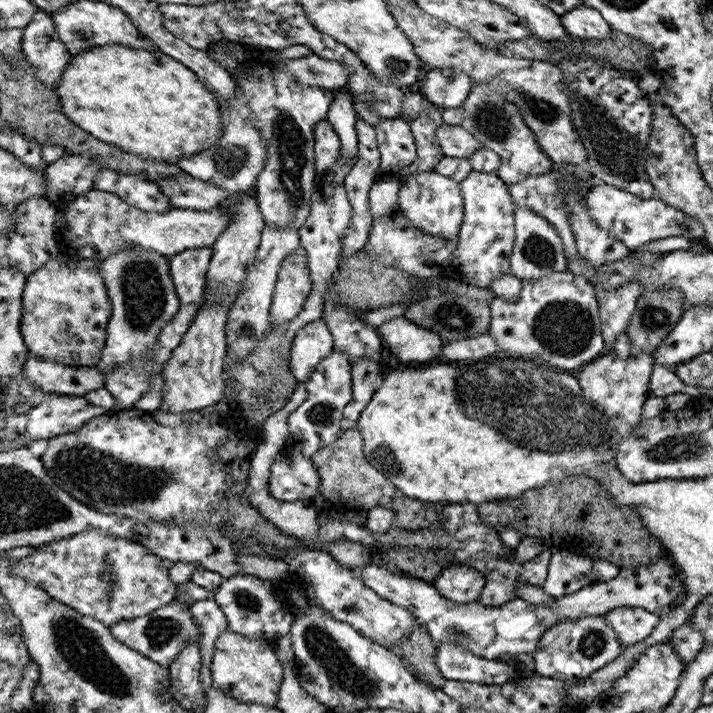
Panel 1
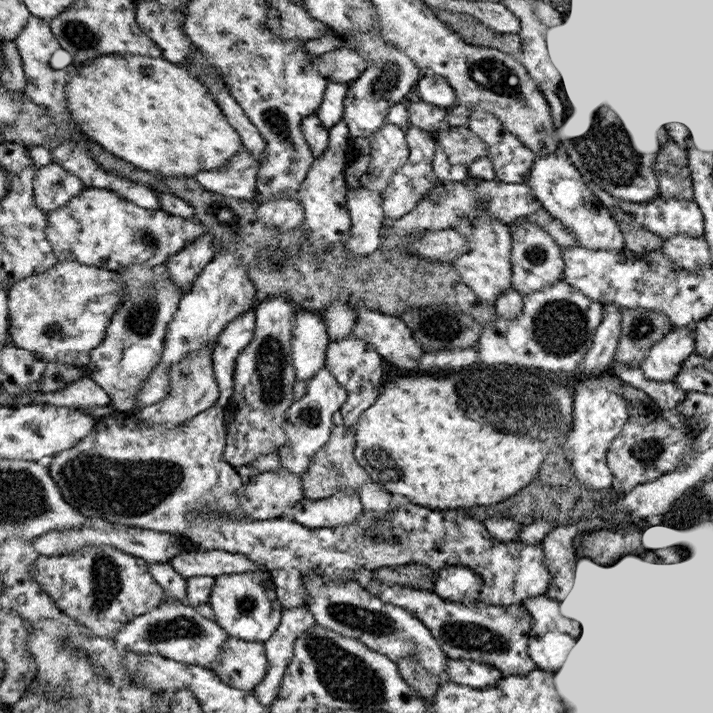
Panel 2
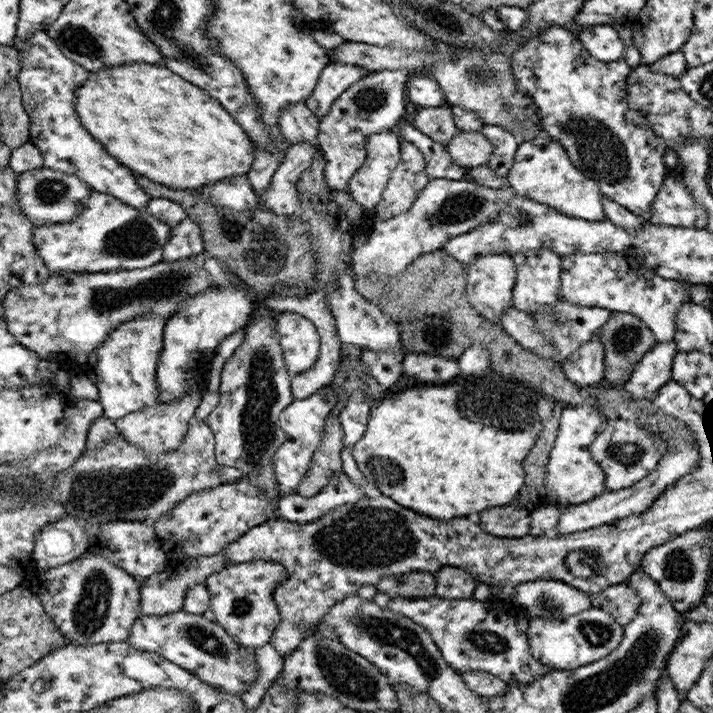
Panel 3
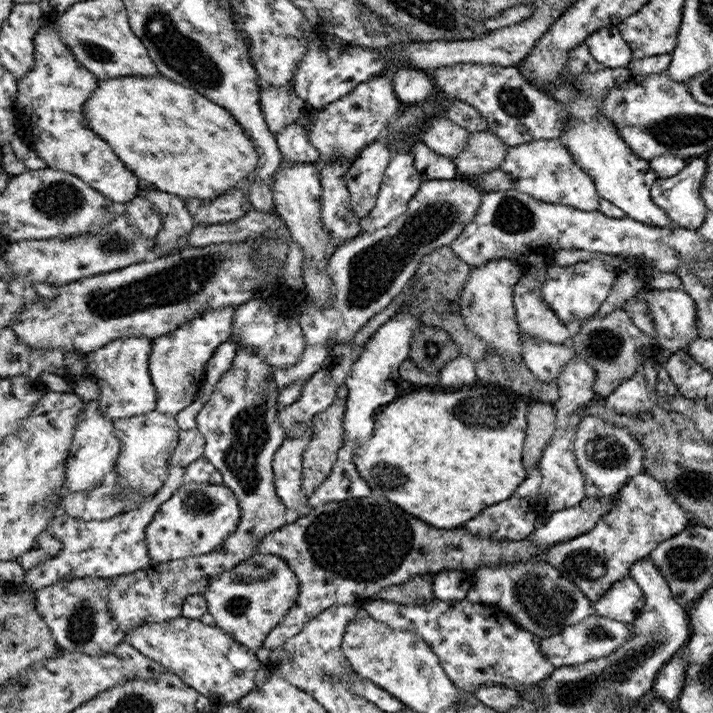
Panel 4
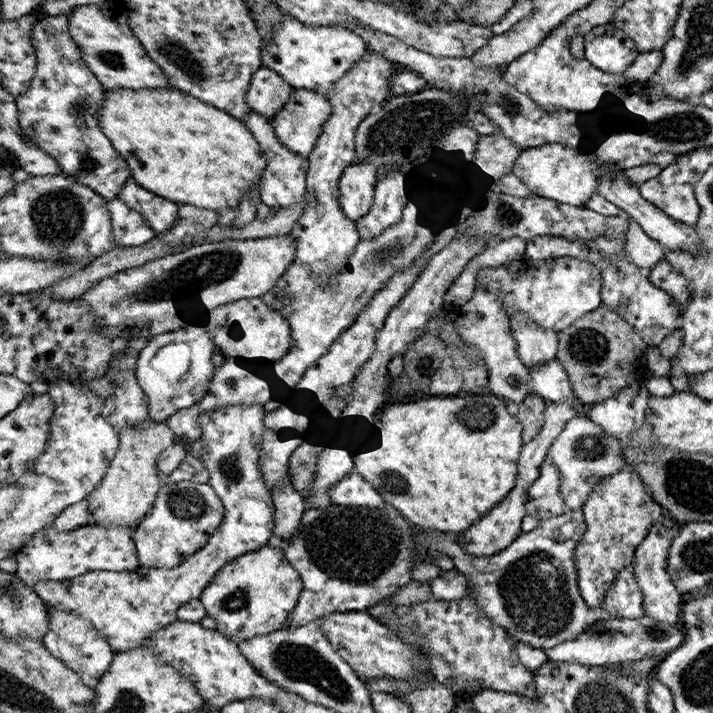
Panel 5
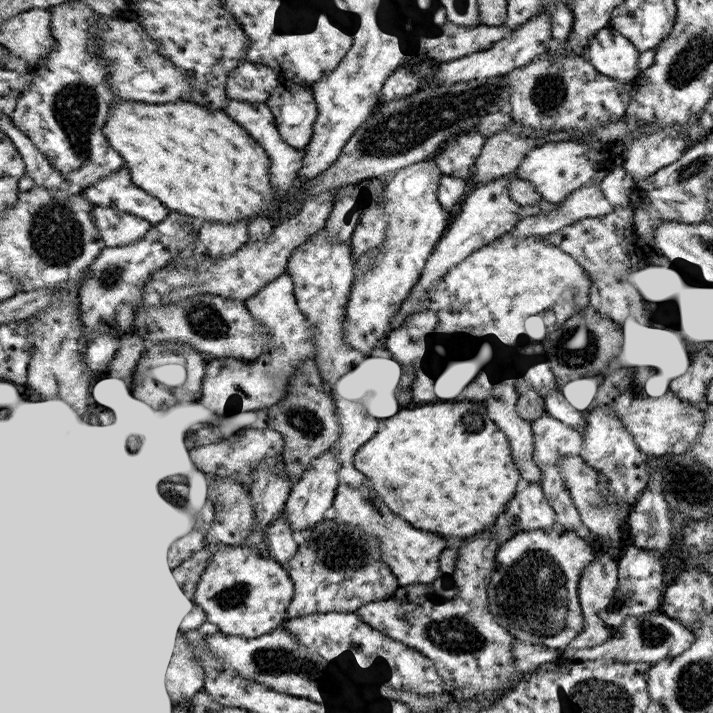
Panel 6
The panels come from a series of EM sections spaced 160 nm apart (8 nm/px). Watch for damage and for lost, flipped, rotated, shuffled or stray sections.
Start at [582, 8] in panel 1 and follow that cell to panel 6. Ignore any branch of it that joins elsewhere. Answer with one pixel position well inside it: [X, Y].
[609, 51]

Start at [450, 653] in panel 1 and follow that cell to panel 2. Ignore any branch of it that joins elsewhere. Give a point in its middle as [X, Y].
[477, 676]

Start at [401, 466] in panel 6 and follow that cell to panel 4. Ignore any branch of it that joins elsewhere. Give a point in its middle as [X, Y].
[445, 457]

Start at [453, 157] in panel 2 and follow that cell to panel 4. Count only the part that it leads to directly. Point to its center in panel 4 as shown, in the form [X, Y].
[485, 153]

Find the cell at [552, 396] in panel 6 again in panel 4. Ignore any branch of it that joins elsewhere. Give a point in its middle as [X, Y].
[545, 360]

